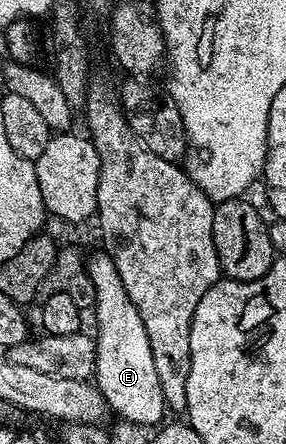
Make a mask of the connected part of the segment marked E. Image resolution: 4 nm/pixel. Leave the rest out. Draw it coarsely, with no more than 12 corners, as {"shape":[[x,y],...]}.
{"shape":[[90,256],[92,380],[111,413],[163,423],[168,409],[112,258]]}

